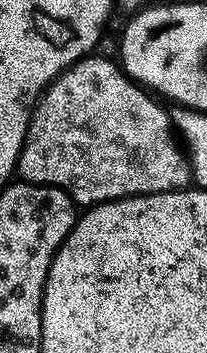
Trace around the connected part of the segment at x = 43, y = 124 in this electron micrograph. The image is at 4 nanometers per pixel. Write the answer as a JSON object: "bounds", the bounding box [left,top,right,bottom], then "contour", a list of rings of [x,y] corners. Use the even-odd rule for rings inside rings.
{"bounds":[16,58,190,206],"contour":[[[82,58],[76,64],[66,68],[44,89],[43,95],[40,97],[42,100],[38,102],[37,109],[34,107],[31,112],[29,131],[25,133],[25,144],[22,145],[20,154],[17,155],[16,175],[26,184],[49,184],[53,188],[62,188],[77,206],[102,204],[108,200],[118,200],[124,196],[150,196],[156,192],[177,192],[181,188],[190,187],[190,163],[188,159],[183,158],[182,149],[177,149],[177,144],[173,141],[175,129],[171,123],[170,113],[166,109],[161,109],[152,100],[154,97],[144,87],[134,83],[108,59],[89,59]]]}

